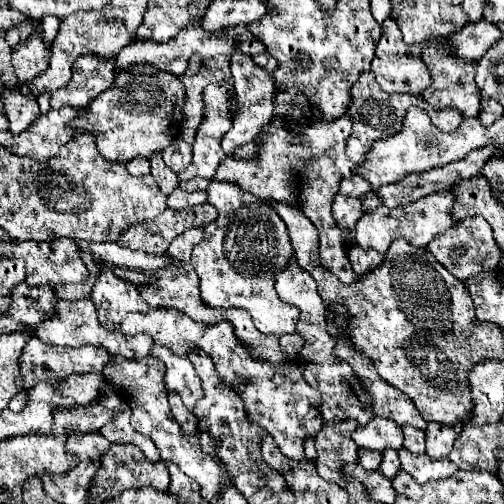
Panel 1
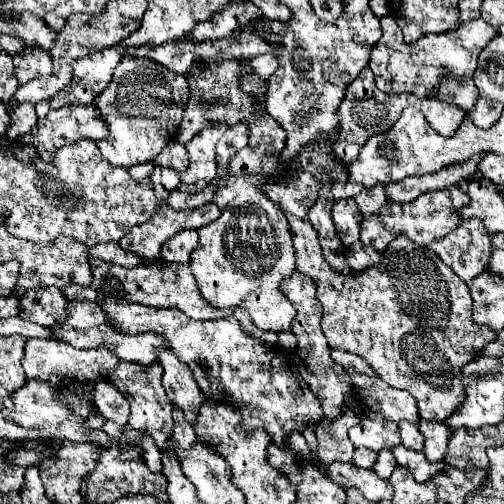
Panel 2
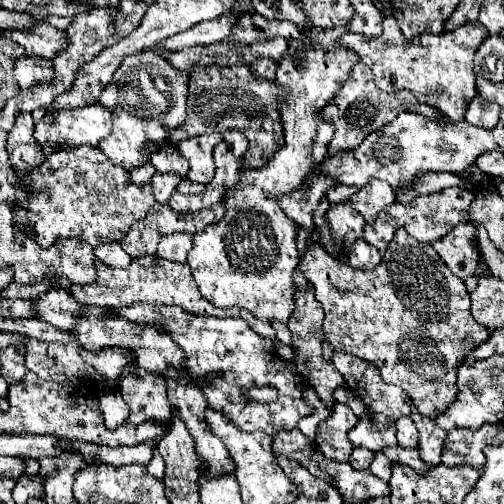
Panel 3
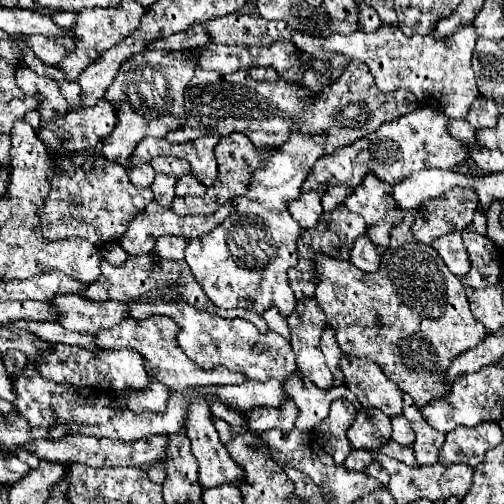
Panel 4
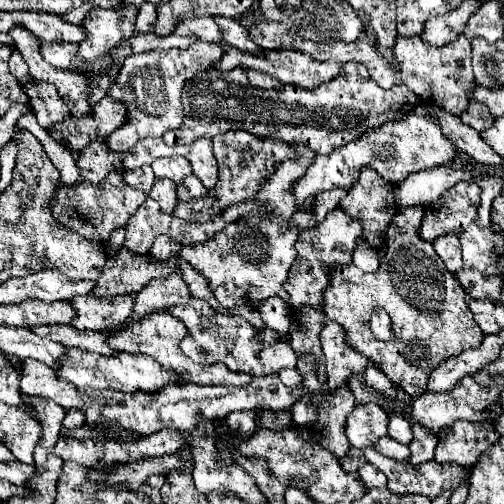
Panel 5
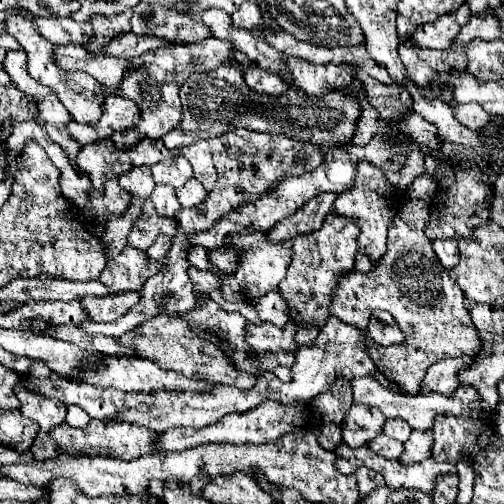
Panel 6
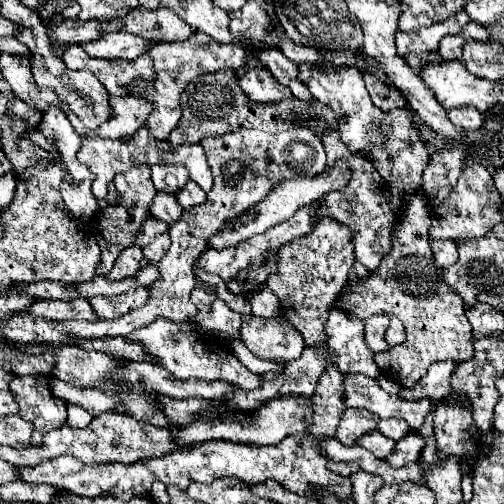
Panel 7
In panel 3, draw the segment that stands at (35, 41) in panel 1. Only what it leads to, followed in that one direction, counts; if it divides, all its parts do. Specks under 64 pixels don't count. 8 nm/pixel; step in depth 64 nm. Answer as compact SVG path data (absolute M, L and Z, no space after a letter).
M24 54L14 62L14 76L20 88L32 88L40 78L52 78L52 62Z

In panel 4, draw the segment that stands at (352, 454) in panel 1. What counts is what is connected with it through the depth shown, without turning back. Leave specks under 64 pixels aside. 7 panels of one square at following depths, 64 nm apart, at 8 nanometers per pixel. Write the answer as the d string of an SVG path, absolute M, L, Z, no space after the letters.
M334 400L330 406L328 418L324 418L314 428L316 442L334 458L336 464L342 464L346 456L352 452L350 440L346 438L346 430L356 416L356 408L348 400Z

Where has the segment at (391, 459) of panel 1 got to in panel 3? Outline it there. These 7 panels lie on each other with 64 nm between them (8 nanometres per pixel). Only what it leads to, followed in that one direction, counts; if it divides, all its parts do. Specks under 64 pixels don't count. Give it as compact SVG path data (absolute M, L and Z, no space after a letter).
M378 452L368 470L370 470L374 476L378 476L382 482L388 482L388 480L390 480L390 464L392 464L392 462L390 462L382 452Z

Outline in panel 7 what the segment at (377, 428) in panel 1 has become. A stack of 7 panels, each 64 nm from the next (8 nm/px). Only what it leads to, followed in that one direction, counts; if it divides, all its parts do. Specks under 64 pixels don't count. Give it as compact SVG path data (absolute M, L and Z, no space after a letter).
M348 408L348 410L342 412L342 418L340 418L340 424L338 424L334 438L340 440L342 444L354 444L360 434L374 432L376 422L378 422L378 416L370 414L368 410Z

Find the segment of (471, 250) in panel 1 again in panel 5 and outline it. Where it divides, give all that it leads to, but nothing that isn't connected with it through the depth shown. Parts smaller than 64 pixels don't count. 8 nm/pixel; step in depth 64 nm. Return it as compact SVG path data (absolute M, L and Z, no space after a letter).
M448 234L442 238L436 238L434 242L434 250L436 254L442 258L442 262L446 264L446 268L450 272L458 272L462 268L462 256L460 256L460 242L456 236Z

